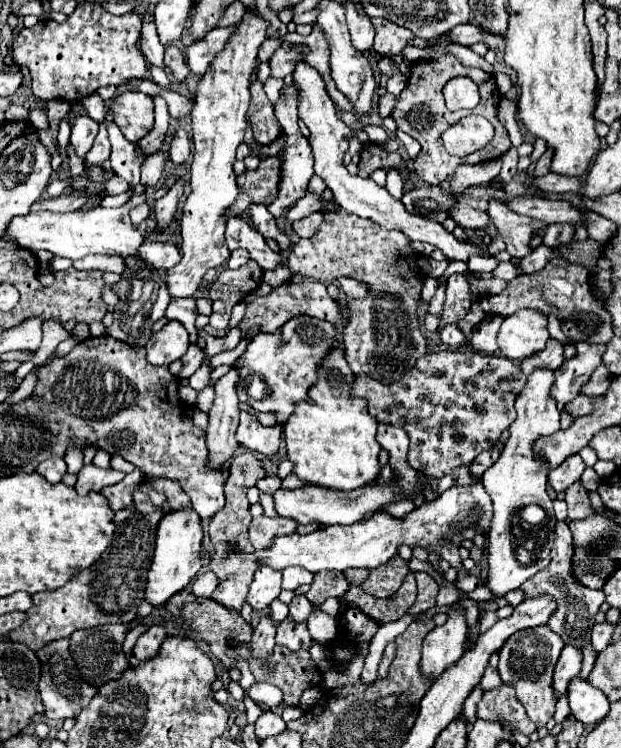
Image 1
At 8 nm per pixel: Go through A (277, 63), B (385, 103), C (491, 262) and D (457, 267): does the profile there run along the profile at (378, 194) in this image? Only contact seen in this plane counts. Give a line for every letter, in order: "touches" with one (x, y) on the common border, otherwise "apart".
A: touches (295, 64)
B: apart
C: touches (474, 255)
D: touches (459, 260)

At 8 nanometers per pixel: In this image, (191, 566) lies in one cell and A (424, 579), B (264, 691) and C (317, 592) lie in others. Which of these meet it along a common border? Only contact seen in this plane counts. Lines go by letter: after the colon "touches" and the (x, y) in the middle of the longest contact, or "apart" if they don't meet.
A: apart
B: apart
C: apart

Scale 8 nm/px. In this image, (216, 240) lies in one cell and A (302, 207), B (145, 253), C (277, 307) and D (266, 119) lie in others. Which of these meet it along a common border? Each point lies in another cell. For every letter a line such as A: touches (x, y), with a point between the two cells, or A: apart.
A: apart
B: touches (178, 261)
C: apart
D: touches (250, 99)

